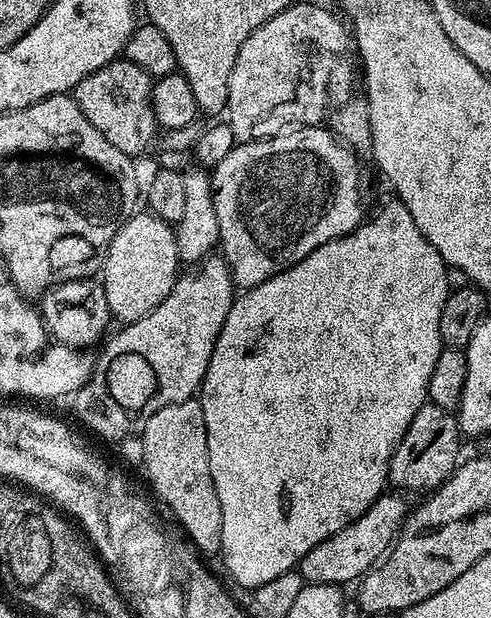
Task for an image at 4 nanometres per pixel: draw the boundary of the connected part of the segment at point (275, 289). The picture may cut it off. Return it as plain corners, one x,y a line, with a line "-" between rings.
391,198
391,201
372,220
371,217
364,219
363,223
355,227
349,234
338,236
321,246
317,246
317,250
313,250
305,258
301,258
301,262
290,264
287,269
277,273
273,278
269,278
257,287
246,289
242,294
236,295
229,310
229,318
225,318
225,326
221,326
221,334
213,346
213,358
209,358
207,373
197,393
197,399
200,406
205,410
209,474
213,474
213,486
217,490
217,502
221,502
221,559
231,568
233,577
243,580
243,584
247,588
252,590
260,588
265,586
265,582
273,582
273,578
281,578
281,574
292,571
299,565
301,558
305,558
305,554
309,554
309,550
313,550
313,546
317,546
317,542
325,542
325,538
337,534
337,530
345,530
345,526
349,526
349,522
361,518
361,514
365,514
365,510
369,510
369,506
373,506
375,499
384,495
389,484
387,471
390,469
390,460
393,458
398,444
405,438
405,432
409,429
409,424
413,418
416,417
417,410
420,410
423,404
428,403
429,378
433,378
433,366
437,366
437,358
443,353
445,347
439,327
441,326
441,306
445,306
445,298
449,291
447,272
449,273
449,265
444,262
437,250
433,250
433,246
429,246
425,234
421,234
421,230
417,230
417,222
413,222
413,214
409,214
409,210
398,198

